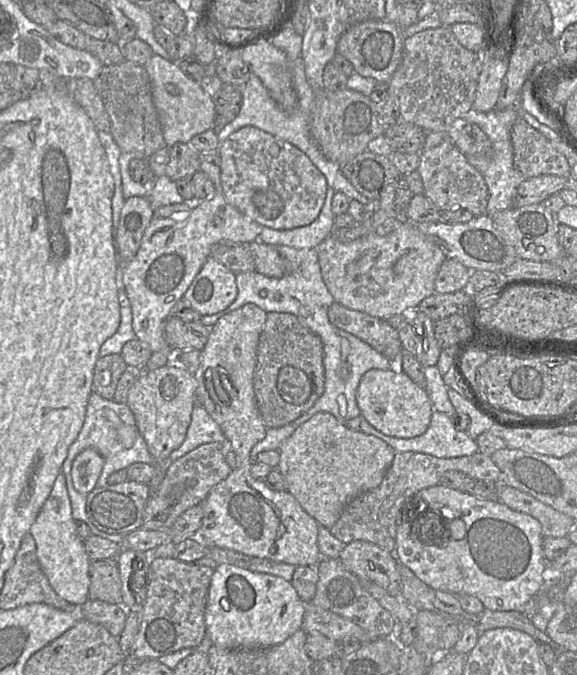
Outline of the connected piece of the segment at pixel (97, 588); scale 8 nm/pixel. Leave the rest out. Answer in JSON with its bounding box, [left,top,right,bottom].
[89,558,122,604]

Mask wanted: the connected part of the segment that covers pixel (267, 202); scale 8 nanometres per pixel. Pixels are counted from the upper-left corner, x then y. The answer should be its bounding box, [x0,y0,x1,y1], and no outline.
[217,126,328,230]

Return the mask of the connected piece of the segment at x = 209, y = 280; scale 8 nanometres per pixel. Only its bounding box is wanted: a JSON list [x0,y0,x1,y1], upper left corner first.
[183,256,236,316]

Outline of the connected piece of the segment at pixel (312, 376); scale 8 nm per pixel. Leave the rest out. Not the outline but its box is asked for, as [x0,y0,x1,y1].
[253,312,325,429]

